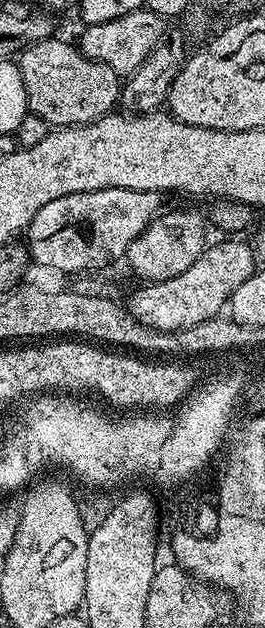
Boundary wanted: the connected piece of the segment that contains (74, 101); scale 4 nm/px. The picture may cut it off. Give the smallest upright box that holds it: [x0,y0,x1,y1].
[17,38,120,129]

